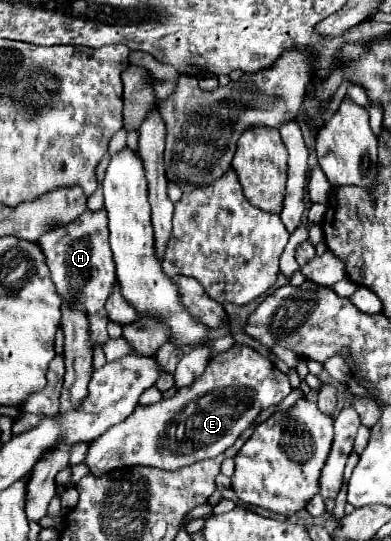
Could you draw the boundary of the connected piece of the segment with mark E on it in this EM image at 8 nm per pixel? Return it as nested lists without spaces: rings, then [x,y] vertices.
[[[235,345],[219,353],[215,363],[211,359],[205,373],[173,397],[155,405],[137,405],[125,421],[91,443],[85,463],[93,475],[103,475],[125,465],[149,465],[171,471],[217,457],[235,443],[263,409],[279,405],[289,391],[287,375],[267,357],[247,345]]]

